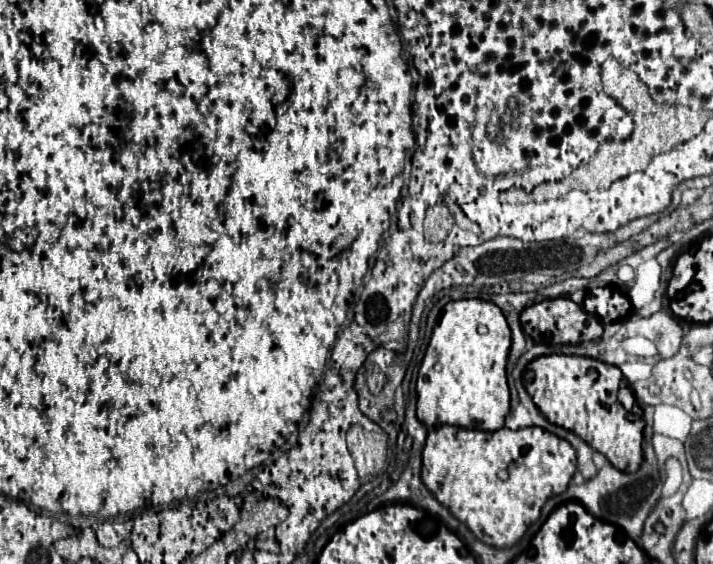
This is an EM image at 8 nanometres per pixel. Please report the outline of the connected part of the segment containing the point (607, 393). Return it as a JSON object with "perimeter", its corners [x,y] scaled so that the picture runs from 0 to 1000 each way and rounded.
{"perimeter":[[[757,631],[738,649],[735,684],[743,695],[749,716],[774,748],[805,770],[816,773],[833,798],[844,801],[867,833],[892,837],[903,816],[903,741],[900,723],[889,720],[878,727],[867,709],[867,688],[872,681],[870,652],[822,635],[822,631]]]}

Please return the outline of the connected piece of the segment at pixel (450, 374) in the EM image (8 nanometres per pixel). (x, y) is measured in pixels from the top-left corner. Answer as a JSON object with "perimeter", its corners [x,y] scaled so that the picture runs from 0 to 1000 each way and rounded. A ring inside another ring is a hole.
{"perimeter":[[[673,528],[628,535],[589,649],[583,677],[586,745],[597,755],[634,752],[682,766],[707,759],[707,741],[715,730],[710,677],[715,610],[712,571],[693,535]],[[676,578],[682,592],[673,592]]]}

